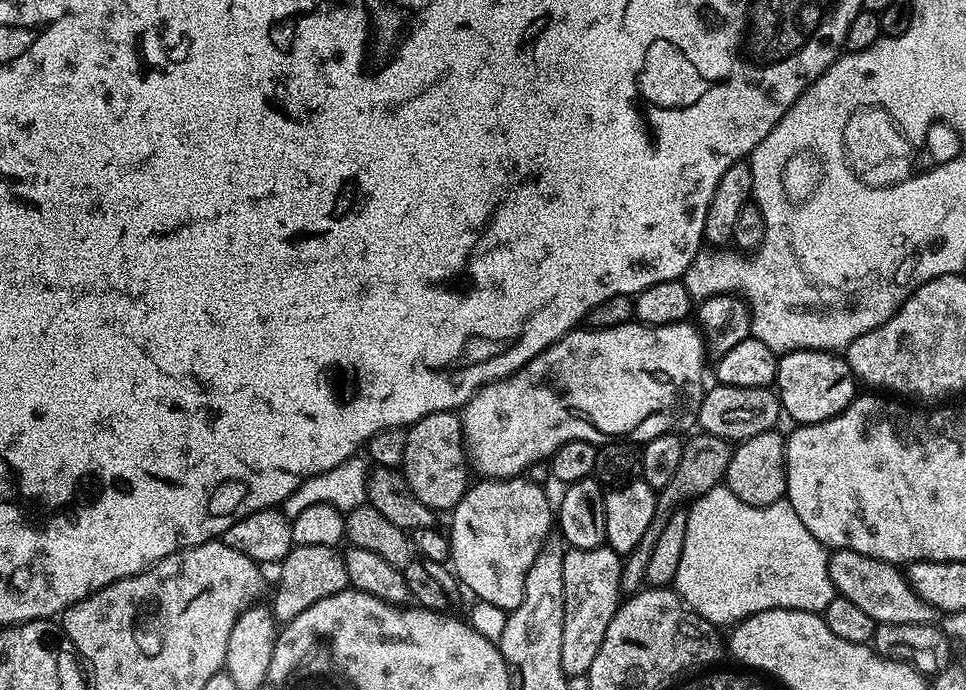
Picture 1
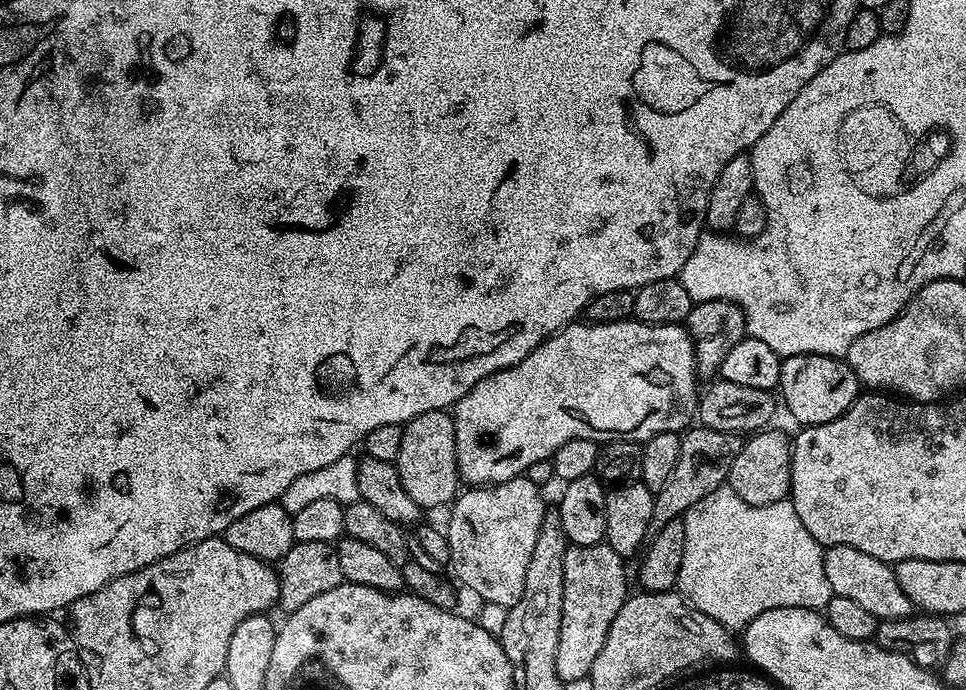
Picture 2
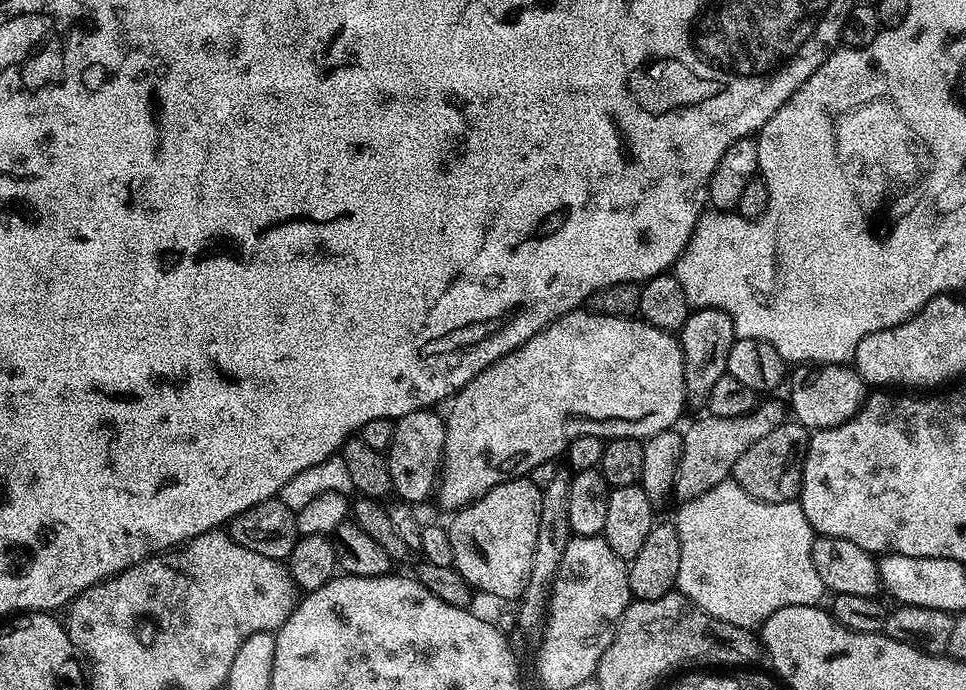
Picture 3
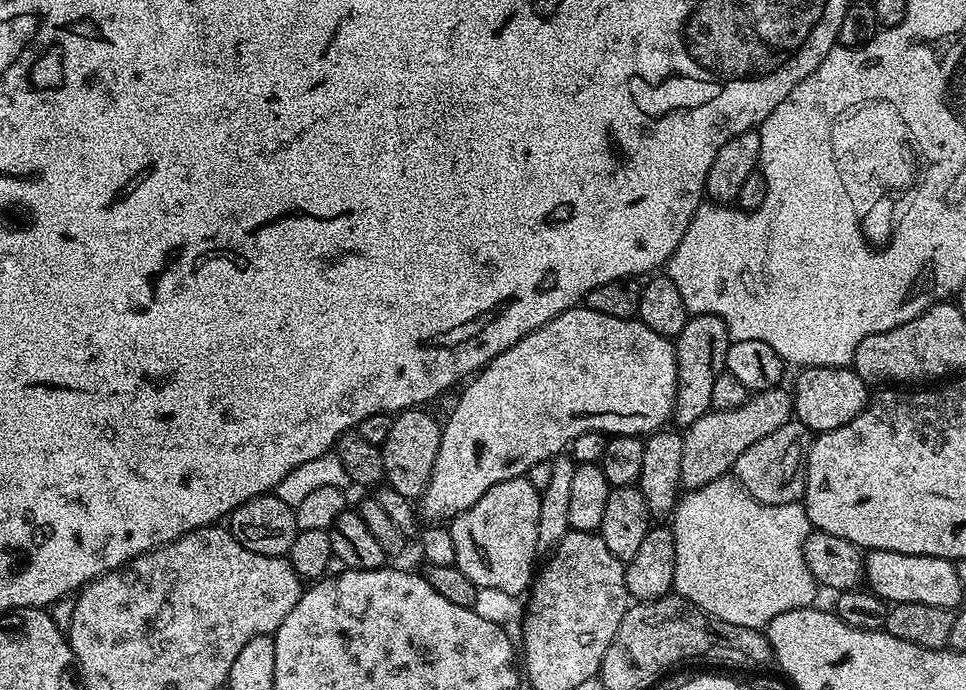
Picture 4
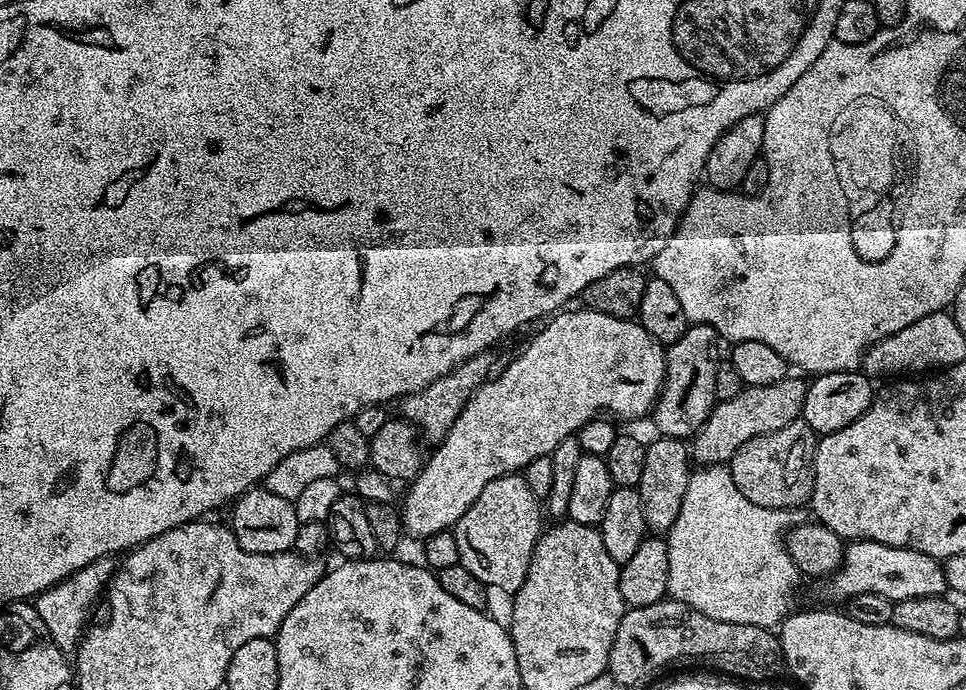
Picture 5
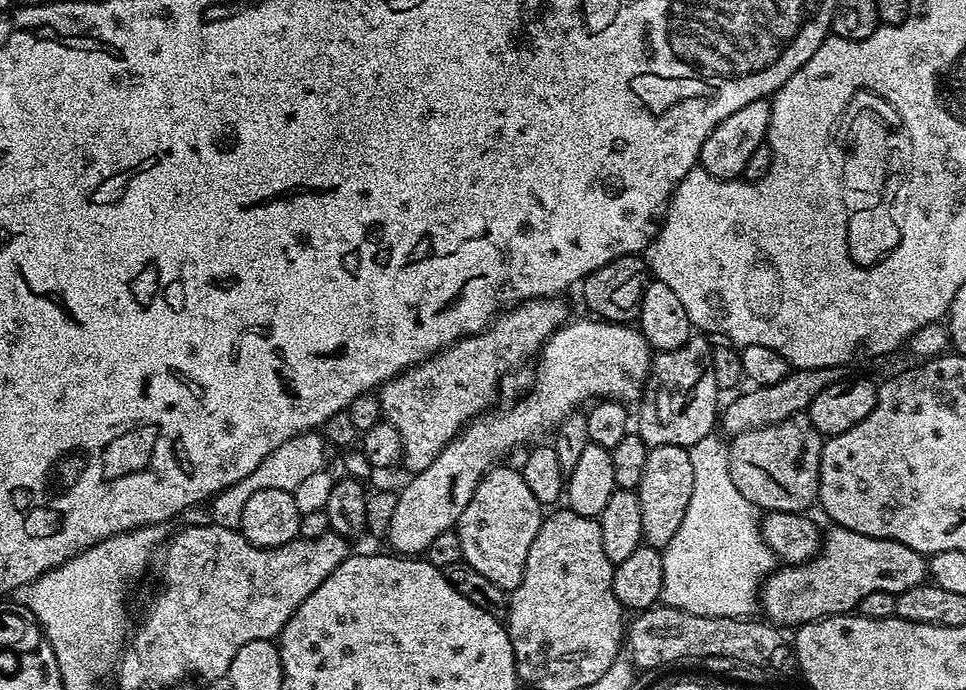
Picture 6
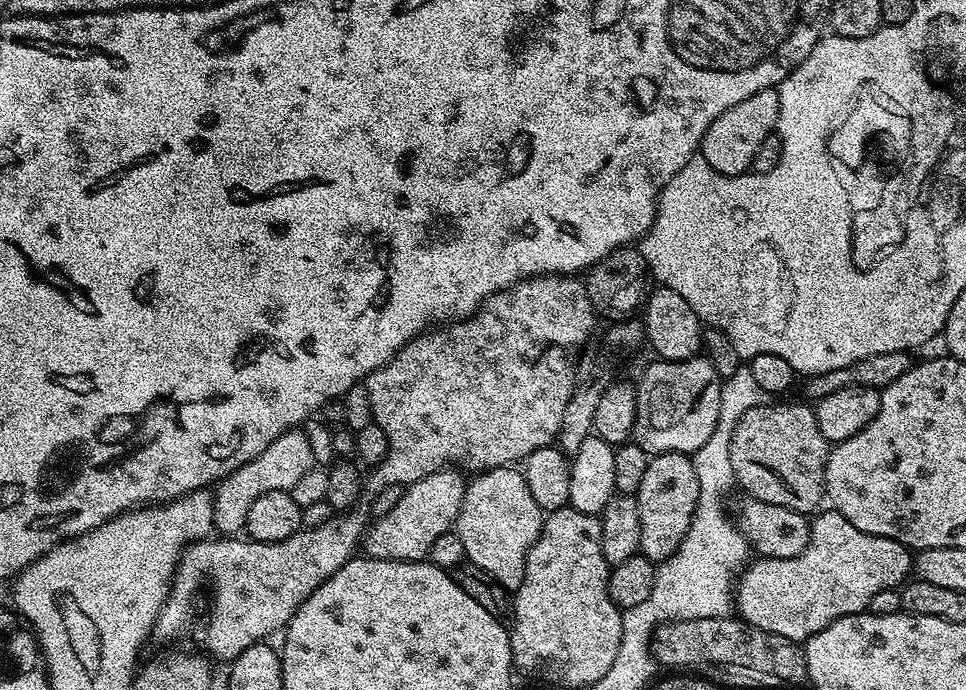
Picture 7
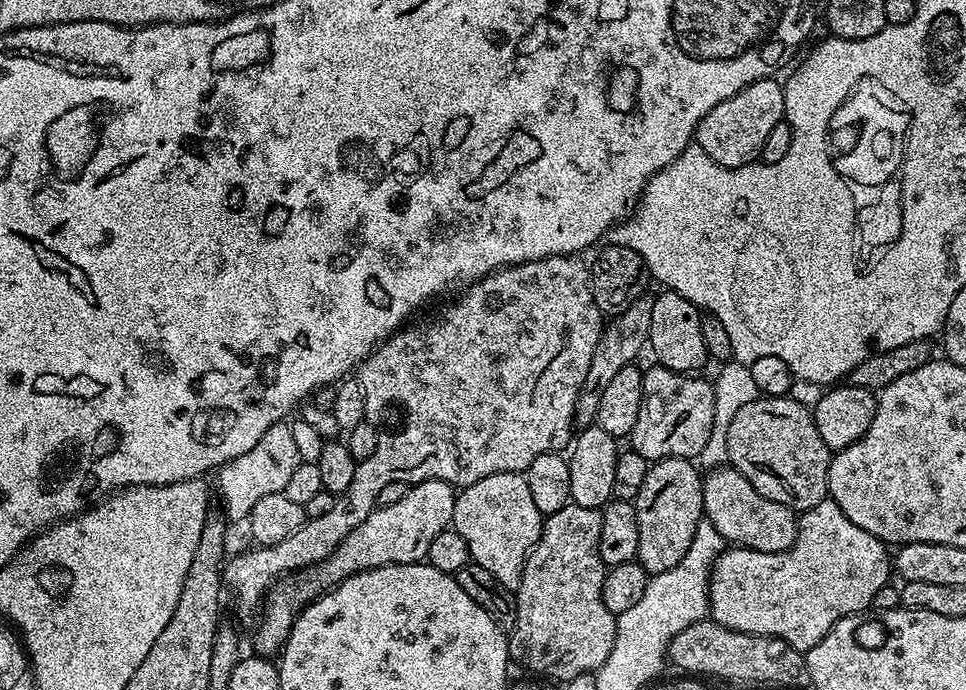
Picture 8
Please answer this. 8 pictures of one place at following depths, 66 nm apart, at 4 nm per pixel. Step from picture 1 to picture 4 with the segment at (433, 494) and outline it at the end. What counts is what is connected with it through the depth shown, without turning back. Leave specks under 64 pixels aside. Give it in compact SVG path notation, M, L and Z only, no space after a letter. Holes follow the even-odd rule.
M423 407L406 408L392 416L390 434L386 434L386 442L379 445L384 467L386 484L406 499L415 501L424 495L430 482L430 474L434 470L434 462L438 458L440 445L441 421L435 420Z

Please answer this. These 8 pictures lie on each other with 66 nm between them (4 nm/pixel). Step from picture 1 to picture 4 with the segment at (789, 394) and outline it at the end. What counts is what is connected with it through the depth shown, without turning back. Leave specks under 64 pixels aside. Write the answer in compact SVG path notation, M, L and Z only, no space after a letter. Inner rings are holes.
M806 368L799 369L800 377L796 380L796 388L792 392L794 416L806 425L813 434L838 430L838 426L846 426L865 408L870 399L869 385L856 373L855 368Z

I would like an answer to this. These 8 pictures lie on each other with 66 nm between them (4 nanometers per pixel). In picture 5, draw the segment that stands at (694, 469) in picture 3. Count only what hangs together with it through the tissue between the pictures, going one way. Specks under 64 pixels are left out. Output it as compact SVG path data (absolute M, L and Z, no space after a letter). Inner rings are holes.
M789 374L780 382L767 386L745 387L732 399L719 401L706 422L690 442L690 454L700 466L724 464L751 438L782 429L803 415L808 383L799 375Z

